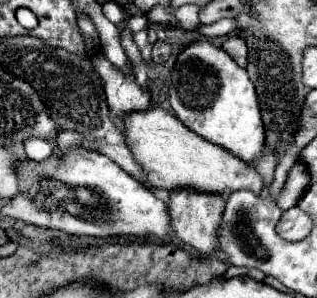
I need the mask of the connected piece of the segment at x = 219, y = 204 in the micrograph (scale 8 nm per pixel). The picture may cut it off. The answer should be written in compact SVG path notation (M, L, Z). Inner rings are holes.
M175 188L169 192L167 208L171 218L171 228L179 240L185 244L191 244L199 254L209 256L213 250L217 250L217 228L221 224L221 214L225 208L225 194L223 192L201 192L191 188Z

